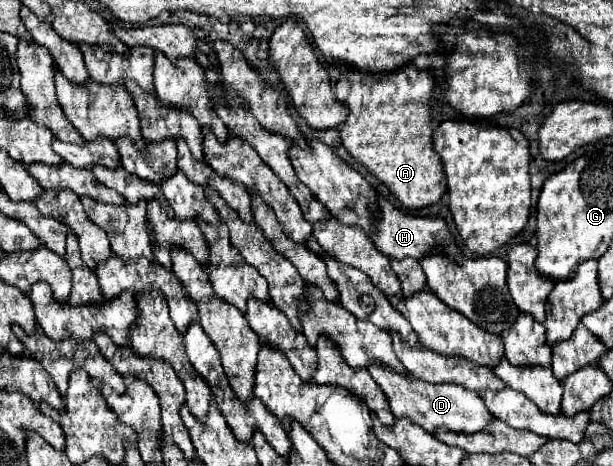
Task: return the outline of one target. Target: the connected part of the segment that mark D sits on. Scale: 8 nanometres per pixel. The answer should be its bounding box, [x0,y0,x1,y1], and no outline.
[369,366,495,434]

